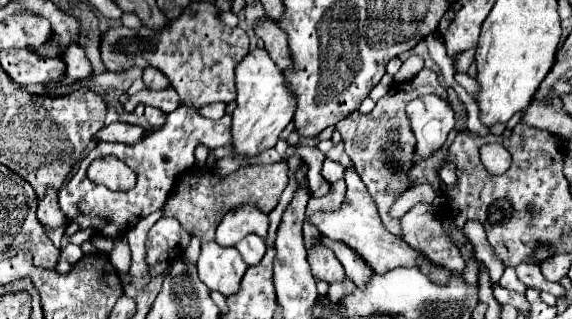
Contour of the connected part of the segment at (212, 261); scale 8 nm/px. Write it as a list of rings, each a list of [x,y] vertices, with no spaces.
[[[206,242],[202,244],[196,268],[200,280],[210,290],[218,290],[224,296],[230,296],[240,288],[240,280],[246,272],[246,262],[242,262],[236,248],[222,248],[216,242]]]

